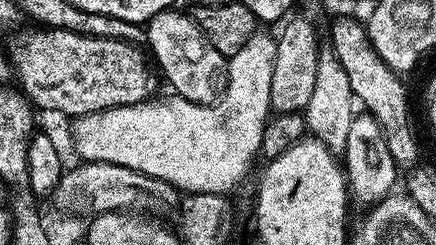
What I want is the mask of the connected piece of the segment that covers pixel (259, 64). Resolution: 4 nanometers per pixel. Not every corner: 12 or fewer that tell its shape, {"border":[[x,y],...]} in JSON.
{"border":[[276,41],[227,61],[220,100],[71,121],[81,161],[232,194],[260,152]]}

